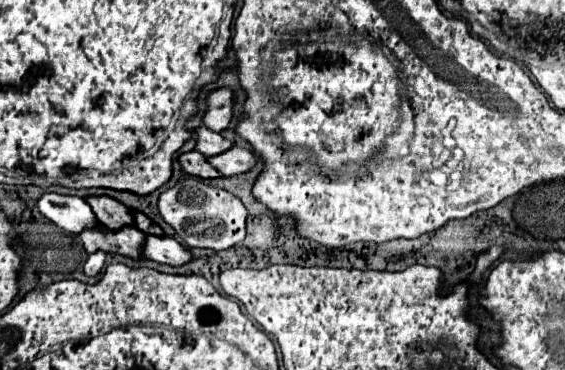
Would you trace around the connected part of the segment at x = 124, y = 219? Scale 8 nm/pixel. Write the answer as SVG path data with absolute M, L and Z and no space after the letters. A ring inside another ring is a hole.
M91 196L87 198L87 204L93 208L97 220L101 220L101 224L113 232L125 226L133 226L135 222L131 210L109 196Z

